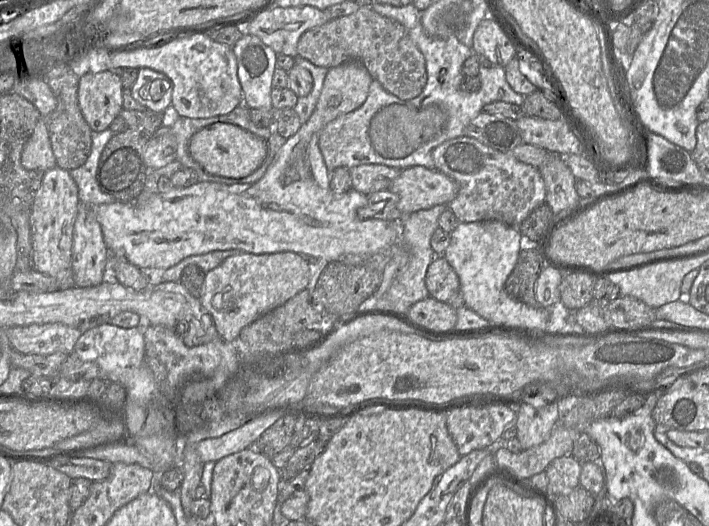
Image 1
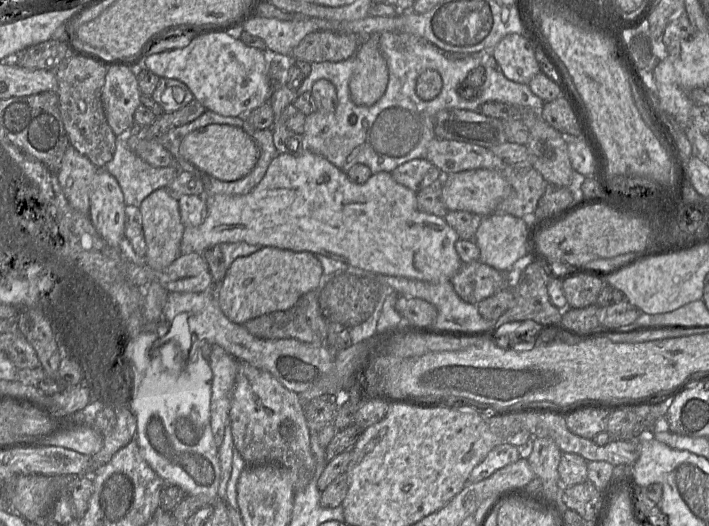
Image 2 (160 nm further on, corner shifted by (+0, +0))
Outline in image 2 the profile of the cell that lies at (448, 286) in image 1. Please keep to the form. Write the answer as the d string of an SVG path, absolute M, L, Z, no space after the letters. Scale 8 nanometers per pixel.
M477 261L462 263L450 282L463 301L476 305L506 288L509 285L509 276Z

